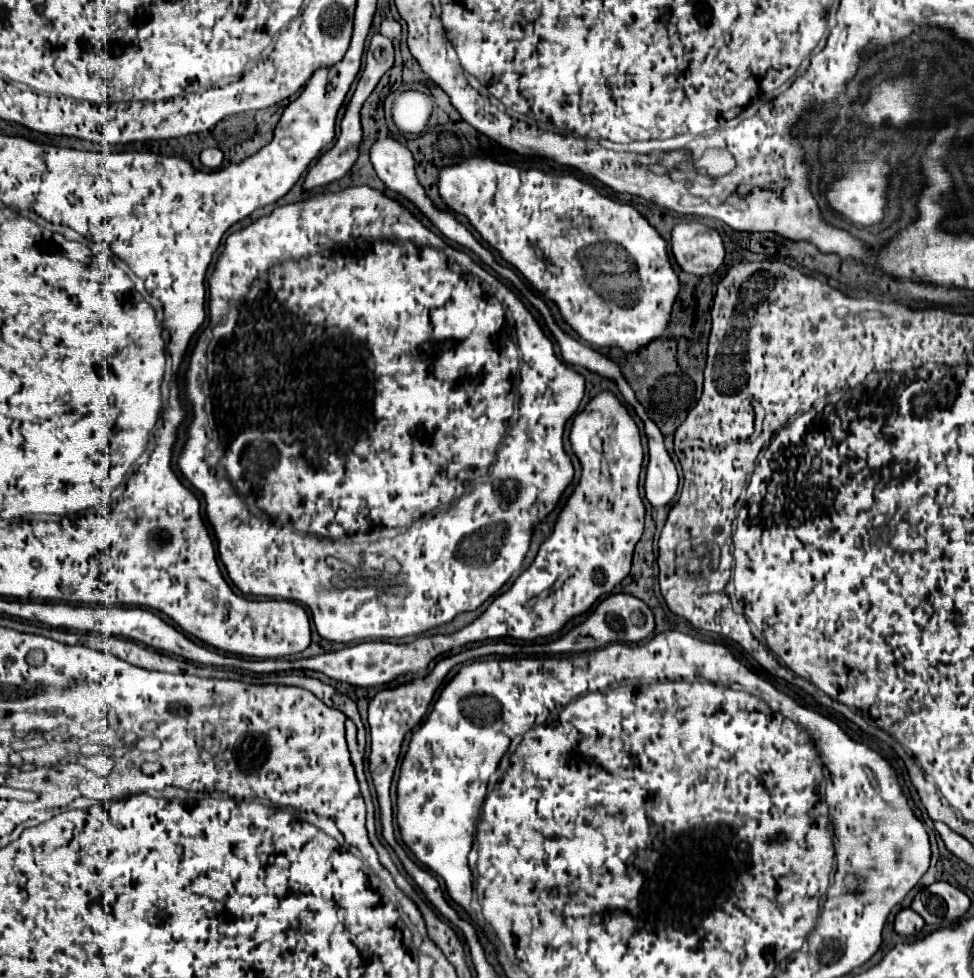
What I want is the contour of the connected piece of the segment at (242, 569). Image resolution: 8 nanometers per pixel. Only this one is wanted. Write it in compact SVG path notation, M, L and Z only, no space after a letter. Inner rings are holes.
M352 186L338 194L312 194L302 202L276 208L270 216L264 216L248 228L228 236L224 250L218 258L216 272L208 282L210 316L216 318L214 308L220 308L218 302L228 304L228 314L214 326L214 340L210 342L208 336L205 342L198 341L198 346L194 347L191 354L186 372L186 395L187 400L193 403L192 410L195 412L187 425L188 442L178 460L178 466L180 472L188 478L188 482L204 494L208 520L218 538L220 558L226 566L230 580L244 594L300 602L312 610L316 630L324 640L348 644L362 640L424 634L430 628L450 622L460 612L476 610L482 602L496 594L522 566L522 560L530 546L534 524L546 518L556 508L562 492L574 478L574 466L568 454L564 452L562 434L568 418L574 412L578 412L578 406L582 402L584 378L574 368L566 366L556 358L552 342L544 336L542 328L528 312L528 308L518 298L516 304L510 304L512 292L508 292L504 284L498 284L498 290L494 290L494 284L498 282L484 274L484 270L476 262L472 262L466 252L450 248L440 236L432 234L428 228L422 226L422 222L416 216L412 216L404 206L400 206L400 202L368 186ZM262 276L270 276L270 284L274 284L274 302L270 300L270 286L262 286L262 290L266 288L268 292L260 292L258 288L258 280L262 280ZM506 312L512 314L512 326L508 326L510 320L504 320ZM342 336L344 344L352 346L354 354L344 354L348 350L342 350ZM246 356L254 358L254 362L248 362ZM228 370L232 370L232 376L216 376ZM518 376L518 420L510 426L506 434L508 420L514 412L514 380ZM206 404L212 406L212 416L206 412ZM326 416L334 416L334 440L326 440L326 436L322 436L322 432L326 432ZM212 420L216 422L216 426L220 420L220 428L212 430L212 434L218 438L218 450L214 450L214 454L208 454L206 446L210 442L210 436L206 432L206 426ZM242 432L278 432L282 440L238 440ZM374 526L408 526L408 530L392 540L386 538L374 544L346 544L342 548L344 538L352 538L358 532L370 532Z

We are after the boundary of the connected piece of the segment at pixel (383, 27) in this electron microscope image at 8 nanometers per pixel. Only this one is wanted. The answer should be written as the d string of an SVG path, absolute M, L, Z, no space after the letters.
M386 18L382 24L380 24L380 32L392 40L400 38L400 24L394 20L394 18Z

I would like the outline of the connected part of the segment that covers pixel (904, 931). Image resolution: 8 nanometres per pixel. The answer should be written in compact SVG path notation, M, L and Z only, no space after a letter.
M902 908L898 914L896 914L896 920L894 920L894 930L902 936L914 936L916 932L920 932L924 926L924 920L912 910L912 908Z

